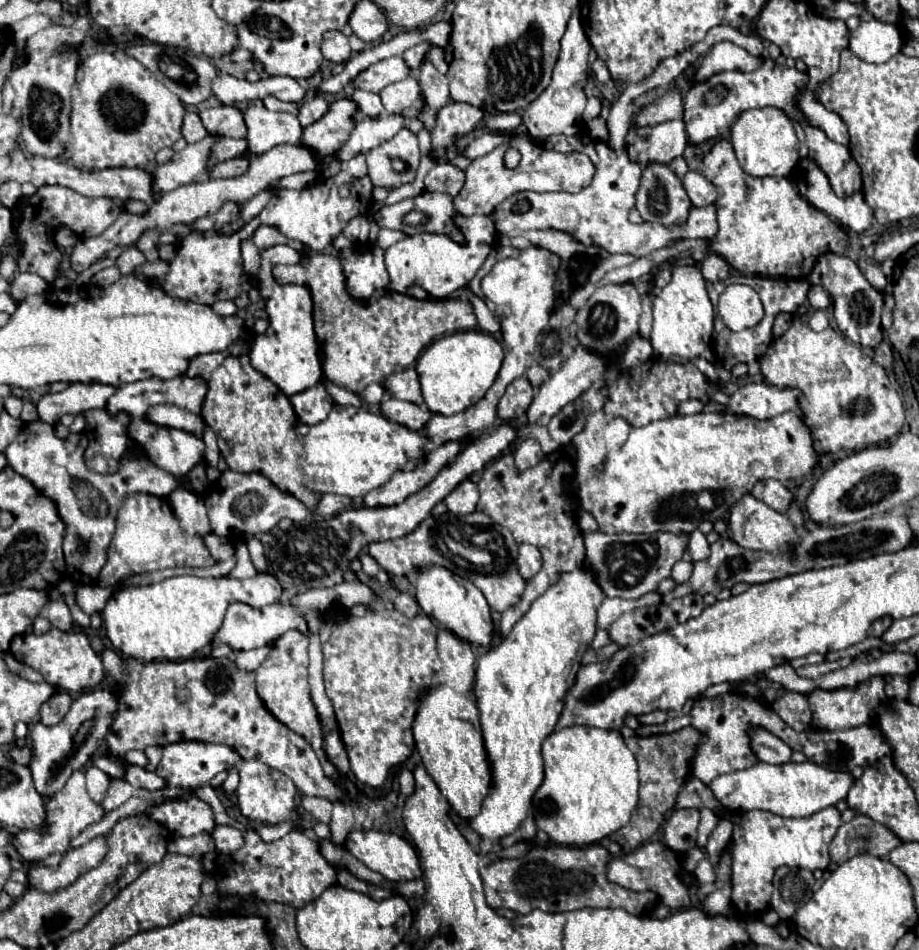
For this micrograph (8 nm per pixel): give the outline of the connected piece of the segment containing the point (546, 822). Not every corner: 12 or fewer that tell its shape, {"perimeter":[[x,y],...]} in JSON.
{"perimeter":[[555,730],[533,816],[553,842],[595,844],[639,804],[619,730]]}

